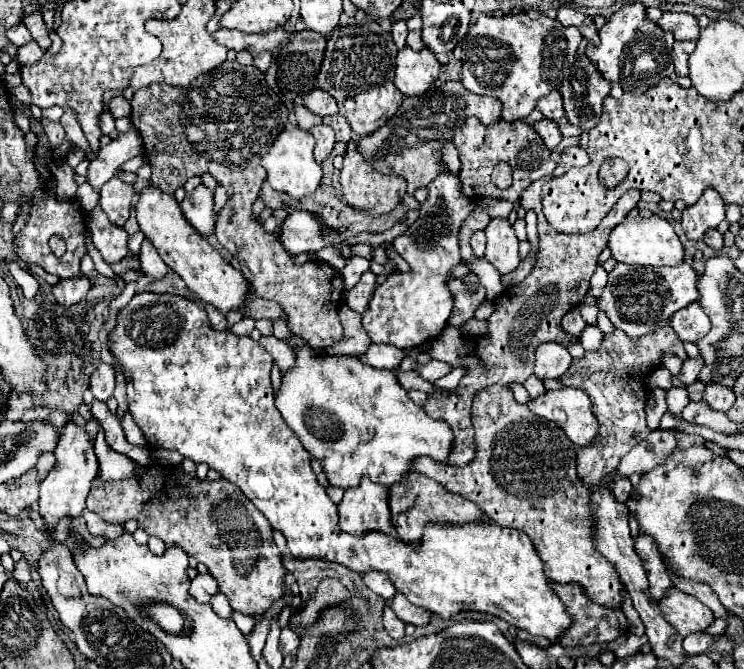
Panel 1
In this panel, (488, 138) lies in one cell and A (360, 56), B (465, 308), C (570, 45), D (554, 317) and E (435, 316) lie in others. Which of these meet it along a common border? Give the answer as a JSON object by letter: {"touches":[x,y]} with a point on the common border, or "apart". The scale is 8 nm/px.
{"A":"apart","B":"apart","C":{"touches":[513,121]},"D":{"touches":[527,187]},"E":{"touches":[462,190]}}

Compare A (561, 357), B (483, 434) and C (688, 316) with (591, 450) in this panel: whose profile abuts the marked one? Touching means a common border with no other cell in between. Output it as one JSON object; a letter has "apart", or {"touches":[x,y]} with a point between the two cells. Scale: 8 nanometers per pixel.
{"A":{"touches":[566,370]},"B":{"touches":[577,471]},"C":{"touches":[675,333]}}

